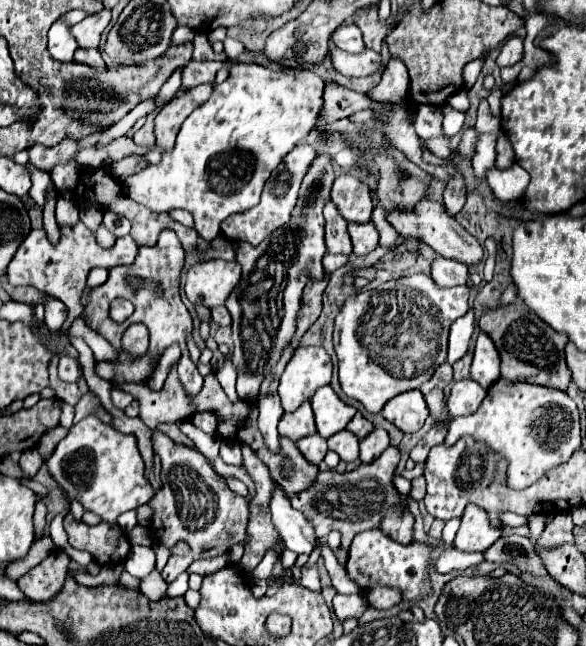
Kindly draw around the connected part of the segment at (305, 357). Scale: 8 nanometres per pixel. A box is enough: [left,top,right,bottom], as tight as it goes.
[279,346,333,412]

